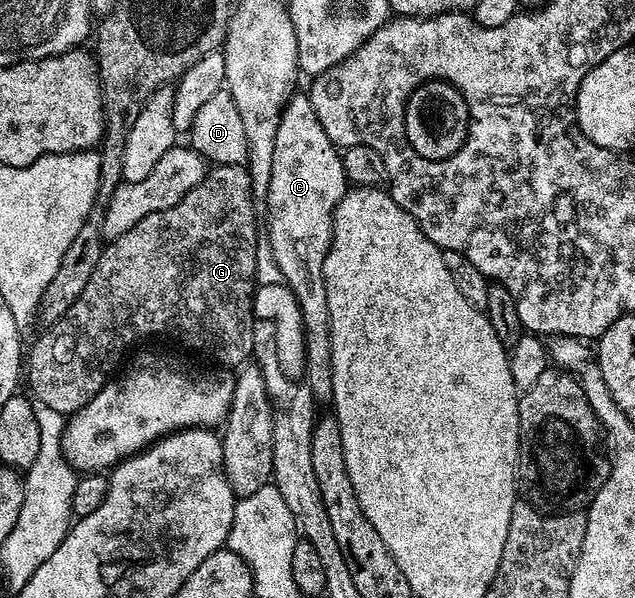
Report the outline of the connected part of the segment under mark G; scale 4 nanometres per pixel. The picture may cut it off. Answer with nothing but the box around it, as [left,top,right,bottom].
[28,164,260,414]

